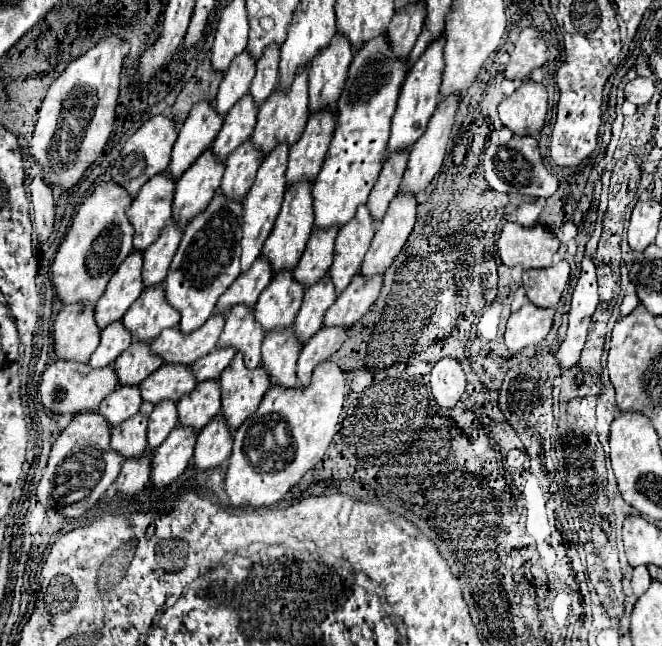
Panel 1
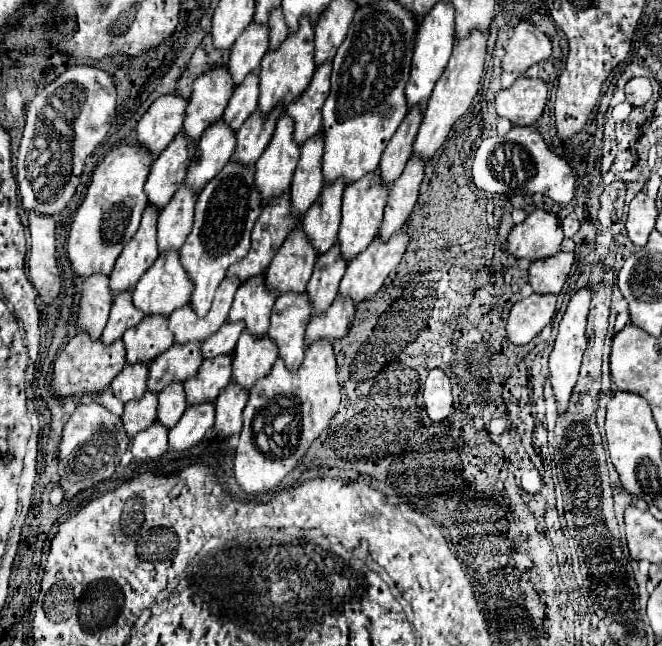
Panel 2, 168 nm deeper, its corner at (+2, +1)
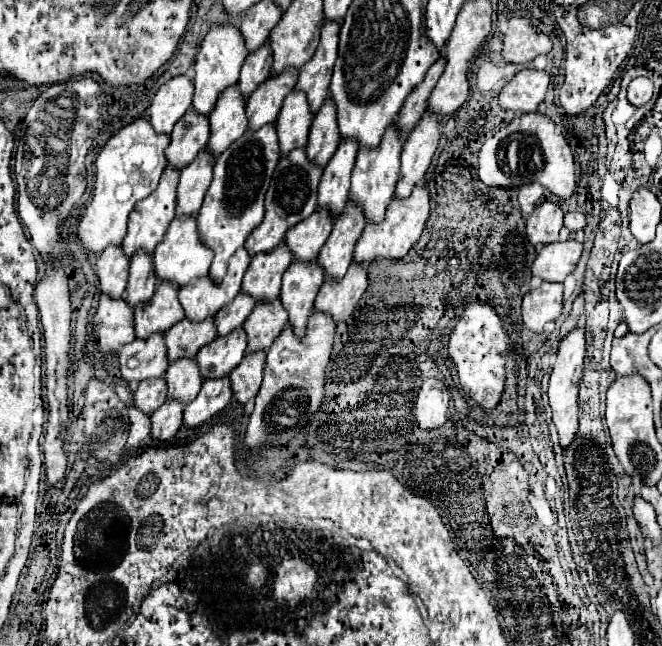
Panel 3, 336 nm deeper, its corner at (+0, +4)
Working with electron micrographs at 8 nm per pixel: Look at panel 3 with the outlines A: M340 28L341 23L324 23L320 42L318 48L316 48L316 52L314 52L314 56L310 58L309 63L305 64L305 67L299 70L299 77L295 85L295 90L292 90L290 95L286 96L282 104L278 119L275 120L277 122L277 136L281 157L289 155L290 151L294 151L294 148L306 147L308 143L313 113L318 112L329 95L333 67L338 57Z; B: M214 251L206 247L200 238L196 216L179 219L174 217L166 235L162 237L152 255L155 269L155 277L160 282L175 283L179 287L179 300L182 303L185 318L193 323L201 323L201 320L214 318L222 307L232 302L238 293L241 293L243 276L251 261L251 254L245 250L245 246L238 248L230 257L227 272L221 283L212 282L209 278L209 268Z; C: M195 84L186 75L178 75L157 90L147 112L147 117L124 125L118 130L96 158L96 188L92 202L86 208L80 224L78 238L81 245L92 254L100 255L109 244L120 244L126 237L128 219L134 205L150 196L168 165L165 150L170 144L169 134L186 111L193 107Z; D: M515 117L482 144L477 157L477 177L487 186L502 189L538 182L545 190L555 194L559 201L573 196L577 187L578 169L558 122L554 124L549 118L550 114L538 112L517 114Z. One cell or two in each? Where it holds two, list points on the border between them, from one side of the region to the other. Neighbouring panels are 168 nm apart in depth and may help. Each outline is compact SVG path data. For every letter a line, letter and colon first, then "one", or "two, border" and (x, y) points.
A: two, border (295, 89), (301, 90), (305, 94), (307, 104), (312, 113)
B: two, border (208, 275), (193, 278), (188, 283), (179, 287)
C: two, border (147, 117), (156, 131), (168, 135)
D: one

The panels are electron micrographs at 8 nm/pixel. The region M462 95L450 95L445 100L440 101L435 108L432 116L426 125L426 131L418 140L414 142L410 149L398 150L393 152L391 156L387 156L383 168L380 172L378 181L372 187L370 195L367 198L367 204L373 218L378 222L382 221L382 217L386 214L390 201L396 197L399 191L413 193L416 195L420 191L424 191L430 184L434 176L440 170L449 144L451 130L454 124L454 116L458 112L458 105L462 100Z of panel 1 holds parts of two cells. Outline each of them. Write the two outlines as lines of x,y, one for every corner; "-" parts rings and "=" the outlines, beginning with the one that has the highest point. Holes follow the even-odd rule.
450,95
445,100
440,101
435,108
432,116
426,125
426,131
422,133
422,136
418,137
418,140
414,142
413,147
409,149
409,158
407,162
406,171
404,171
404,177
401,182
400,191
413,193
416,195
420,191
424,191
430,184
434,176
440,170
447,150
447,144
449,144
449,138
451,130
454,124
454,116
458,112
458,105
462,100
462,95
=
409,149
398,150
387,156
378,181
372,187
367,198
367,204
373,218
378,222
386,214
390,201
400,191
401,182
406,171
409,158

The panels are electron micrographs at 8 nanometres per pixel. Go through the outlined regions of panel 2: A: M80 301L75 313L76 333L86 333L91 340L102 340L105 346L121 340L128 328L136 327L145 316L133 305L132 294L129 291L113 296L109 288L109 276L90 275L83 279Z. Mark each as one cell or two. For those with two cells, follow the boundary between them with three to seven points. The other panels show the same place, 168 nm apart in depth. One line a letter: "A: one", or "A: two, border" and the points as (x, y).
A: two, border (113, 296), (107, 320), (100, 335), (101, 339)

